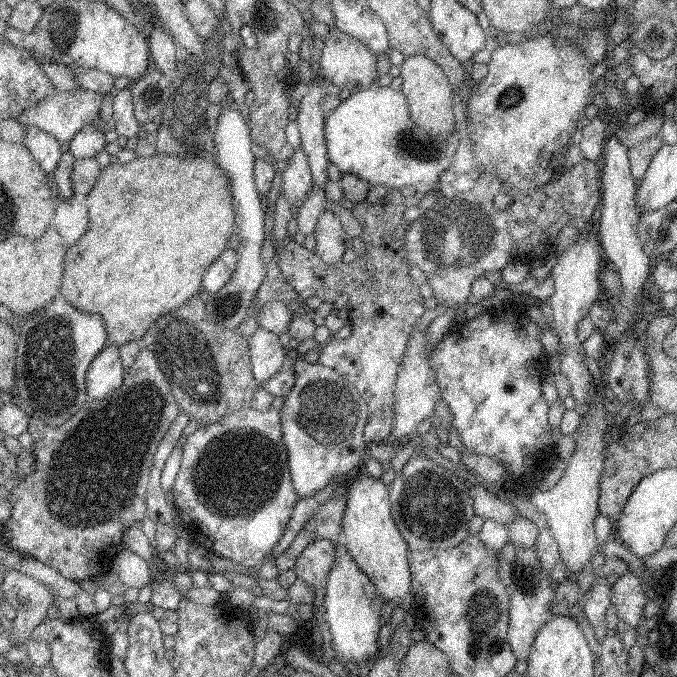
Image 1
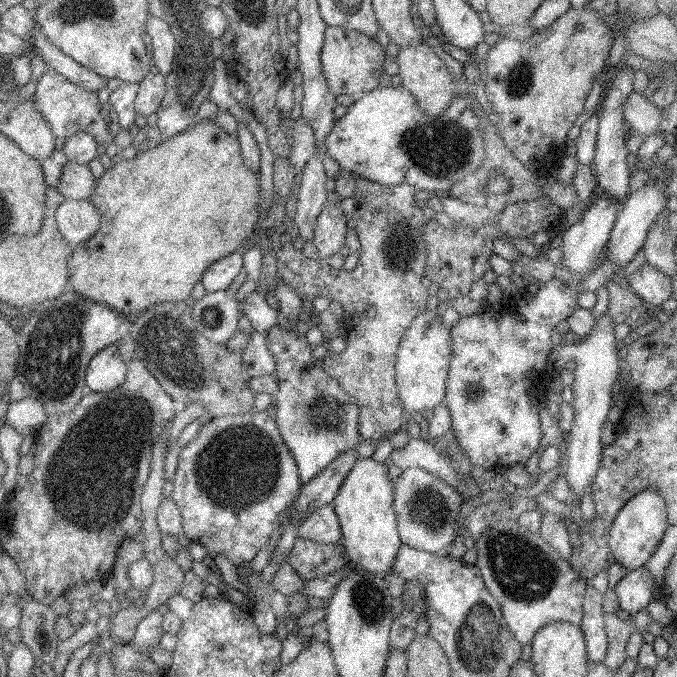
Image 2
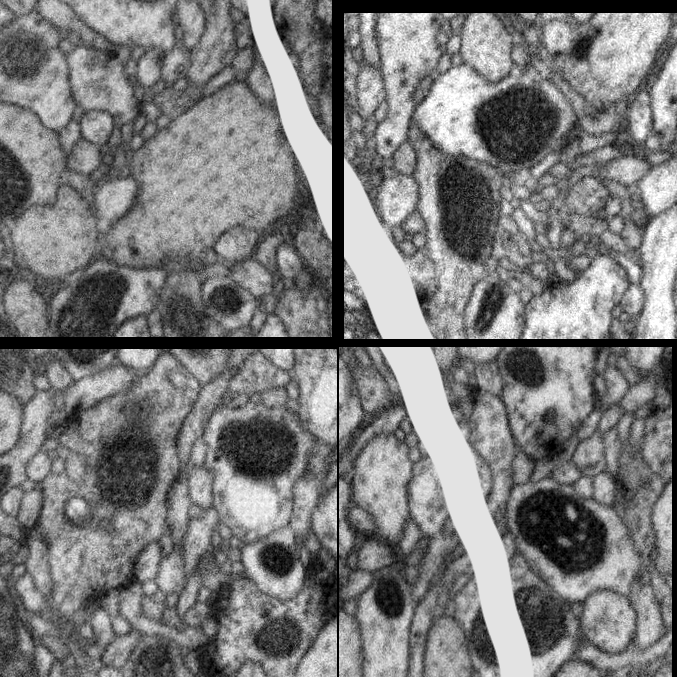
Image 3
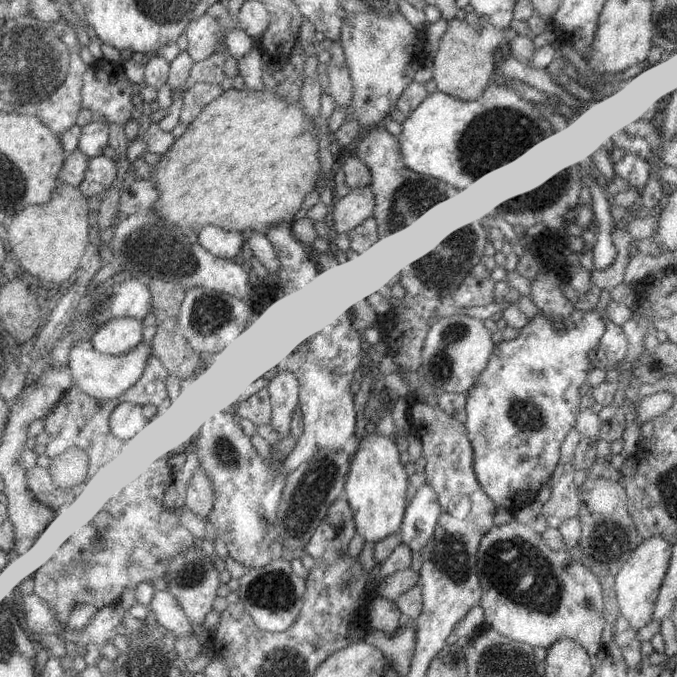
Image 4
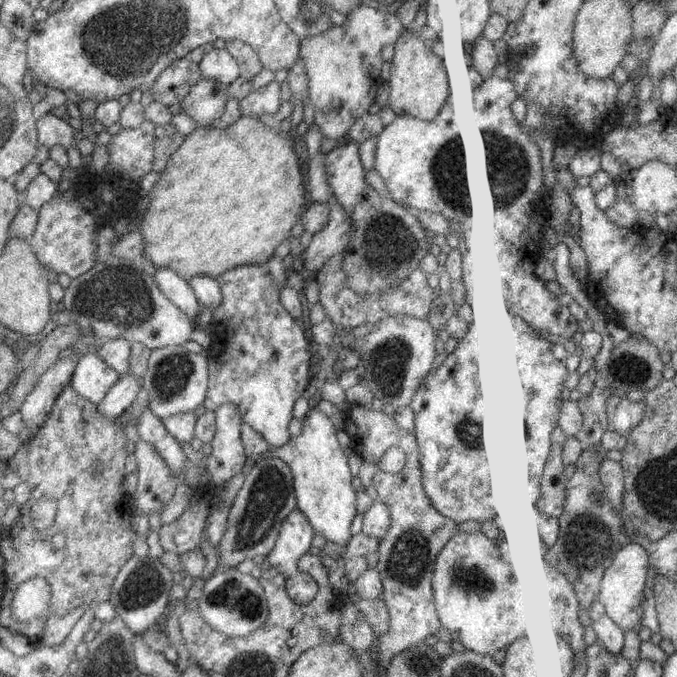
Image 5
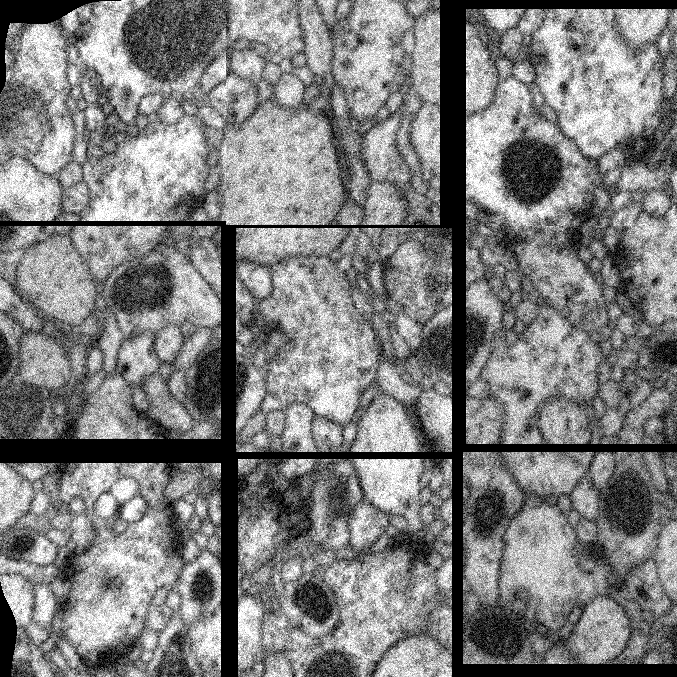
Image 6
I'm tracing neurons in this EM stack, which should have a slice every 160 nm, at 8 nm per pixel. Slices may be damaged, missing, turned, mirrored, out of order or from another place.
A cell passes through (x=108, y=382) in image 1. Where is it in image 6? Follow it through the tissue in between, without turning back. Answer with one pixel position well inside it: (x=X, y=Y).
(x=138, y=360)

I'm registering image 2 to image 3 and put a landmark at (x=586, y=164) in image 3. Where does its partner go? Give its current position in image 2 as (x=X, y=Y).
(x=531, y=183)

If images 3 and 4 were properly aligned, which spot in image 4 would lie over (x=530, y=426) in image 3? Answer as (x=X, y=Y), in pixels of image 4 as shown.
(x=497, y=472)

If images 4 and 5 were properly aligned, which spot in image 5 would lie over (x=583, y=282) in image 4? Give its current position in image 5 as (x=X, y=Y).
(x=551, y=277)

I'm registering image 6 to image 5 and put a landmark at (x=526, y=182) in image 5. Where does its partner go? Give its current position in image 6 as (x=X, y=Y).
(x=563, y=179)

